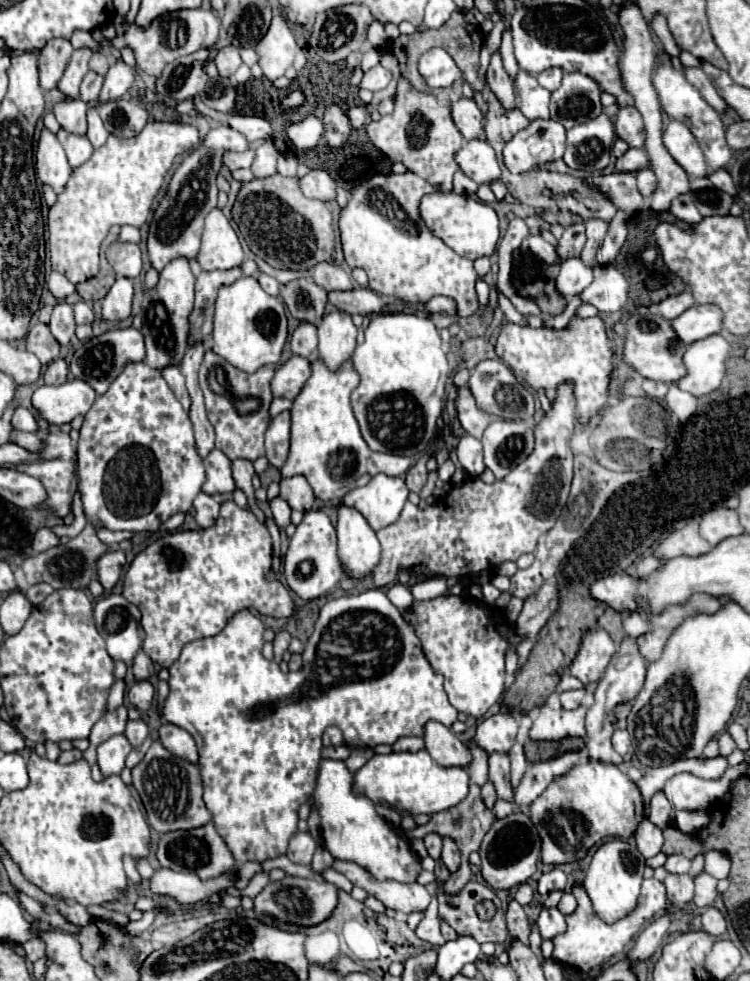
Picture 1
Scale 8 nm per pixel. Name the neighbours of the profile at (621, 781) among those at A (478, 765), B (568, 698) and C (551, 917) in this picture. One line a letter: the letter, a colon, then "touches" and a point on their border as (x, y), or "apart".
A: apart
B: apart
C: apart

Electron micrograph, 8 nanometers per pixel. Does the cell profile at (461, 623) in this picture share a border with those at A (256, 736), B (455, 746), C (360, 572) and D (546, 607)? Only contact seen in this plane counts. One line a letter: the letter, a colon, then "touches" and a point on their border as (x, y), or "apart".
A: touches (429, 662)
B: apart
C: apart
D: touches (521, 641)

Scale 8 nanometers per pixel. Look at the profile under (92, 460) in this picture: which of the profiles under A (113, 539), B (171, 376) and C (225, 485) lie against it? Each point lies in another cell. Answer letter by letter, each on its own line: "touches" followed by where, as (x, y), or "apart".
A: touches (116, 530)
B: touches (173, 393)
C: touches (205, 475)

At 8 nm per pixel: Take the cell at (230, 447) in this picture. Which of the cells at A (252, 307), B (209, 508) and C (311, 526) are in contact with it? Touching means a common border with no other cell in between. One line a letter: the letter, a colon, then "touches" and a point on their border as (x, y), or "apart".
A: touches (235, 366)
B: apart
C: apart

